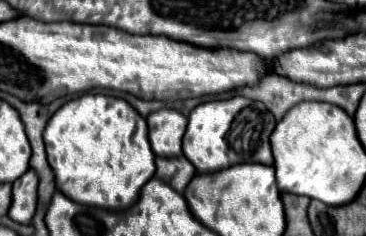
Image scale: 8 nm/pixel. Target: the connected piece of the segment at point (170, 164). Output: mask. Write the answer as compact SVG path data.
M184 155L156 157L156 177L178 193L184 193L186 185L194 175L196 175L196 169L190 165L190 161Z

